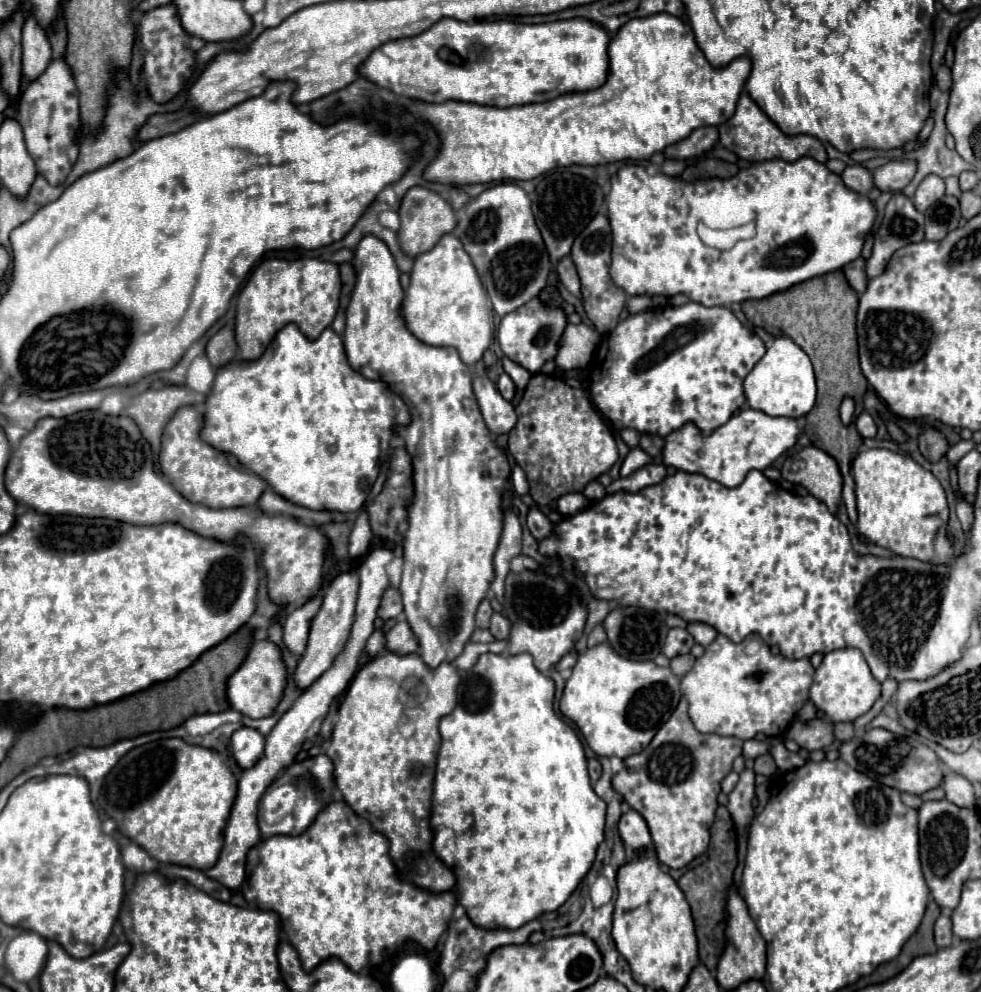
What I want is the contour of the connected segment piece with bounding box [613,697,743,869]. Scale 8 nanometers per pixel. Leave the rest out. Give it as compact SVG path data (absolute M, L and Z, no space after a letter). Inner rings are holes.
M683 697L671 719L657 731L653 741L645 747L645 751L631 755L625 759L625 767L613 777L613 789L623 793L623 799L631 809L643 815L649 825L651 839L655 845L657 859L667 867L679 869L691 863L697 855L701 855L709 845L709 827L717 809L717 795L721 791L719 783L731 771L733 759L741 755L743 741L737 737L721 737L721 735L703 735L699 733L689 715L687 715L687 699Z

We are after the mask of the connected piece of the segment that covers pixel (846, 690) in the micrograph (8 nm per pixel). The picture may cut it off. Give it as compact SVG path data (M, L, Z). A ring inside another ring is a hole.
M839 649L827 653L821 665L817 667L813 685L809 689L809 697L815 703L815 707L823 711L829 721L835 723L837 721L851 723L857 717L865 715L871 709L871 705L877 701L879 693L881 693L881 685L873 679L869 665L865 663L859 649Z

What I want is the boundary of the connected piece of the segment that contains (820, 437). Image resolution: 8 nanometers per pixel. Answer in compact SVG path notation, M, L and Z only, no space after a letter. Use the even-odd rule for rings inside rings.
M833 271L821 277L813 277L789 291L775 293L761 301L745 301L745 317L755 325L763 327L775 337L791 337L811 359L817 377L817 403L809 413L809 423L817 435L817 443L823 451L837 459L843 475L851 469L851 445L861 443L861 437L855 435L853 427L843 427L837 411L845 397L861 401L867 393L867 379L861 375L859 357L857 357L857 333L855 333L855 313L857 313L857 293L845 283L841 271ZM825 421L825 423L823 423ZM837 449L837 451L835 451Z

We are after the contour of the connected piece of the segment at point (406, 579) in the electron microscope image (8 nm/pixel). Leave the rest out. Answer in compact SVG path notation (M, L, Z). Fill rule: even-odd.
M365 235L355 247L353 269L357 273L355 289L351 293L347 315L347 327L343 335L349 365L369 379L383 379L393 387L411 411L411 423L397 433L405 439L407 451L413 459L413 483L415 499L409 507L409 529L403 543L403 571L399 591L403 597L403 611L415 639L419 643L419 657L431 669L443 661L451 663L461 655L465 643L475 629L475 611L483 601L493 575L493 553L501 535L501 491L507 475L511 473L507 457L495 447L491 435L481 419L473 387L471 371L461 363L453 347L429 347L421 343L405 325L401 315L403 287L399 283L399 269L395 259L375 235Z

